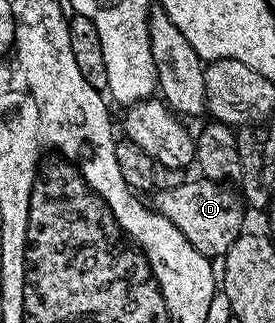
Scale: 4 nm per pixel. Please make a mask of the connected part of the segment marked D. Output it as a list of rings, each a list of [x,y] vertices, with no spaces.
[[[187,179],[175,189],[165,189],[154,194],[154,208],[173,218],[179,230],[189,239],[189,243],[201,255],[212,259],[222,258],[224,253],[233,247],[233,243],[238,239],[240,233],[244,232],[243,209],[245,202],[238,192],[235,193],[227,183],[209,181],[206,179]]]

